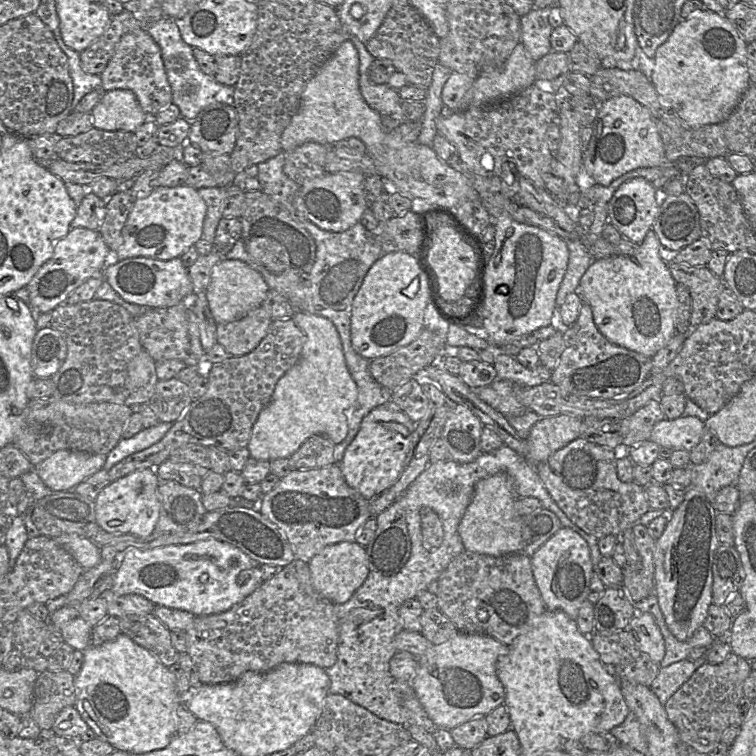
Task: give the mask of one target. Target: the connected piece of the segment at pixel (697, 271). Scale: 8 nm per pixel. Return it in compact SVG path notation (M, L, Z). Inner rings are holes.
M668 262L676 283L685 285L692 299L691 328L708 323L716 316L719 296L727 287L722 277L715 276L706 266L691 266Z

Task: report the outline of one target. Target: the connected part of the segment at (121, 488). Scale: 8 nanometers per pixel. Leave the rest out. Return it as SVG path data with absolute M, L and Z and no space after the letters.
M152 468L136 470L111 482L100 491L94 501L97 524L108 532L149 537L154 532L160 515L160 482L155 469Z

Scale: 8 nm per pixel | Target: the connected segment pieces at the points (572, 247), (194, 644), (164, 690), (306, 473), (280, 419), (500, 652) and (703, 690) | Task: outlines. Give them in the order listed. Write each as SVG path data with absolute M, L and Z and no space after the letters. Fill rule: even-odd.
M581 239L566 241L569 249L568 266L556 296L556 308L559 310L568 294L578 292L580 280L595 260Z
M286 566L230 609L218 614L196 616L185 632L187 653L197 666L202 684L234 682L247 671L263 673L284 662L313 664L326 669L337 660L339 629L334 603L319 594L306 594Z
M119 634L115 639L105 642L101 645L90 645L84 651L84 660L80 672L74 678L76 702L75 707L83 720L95 732L96 736L109 744L115 750L129 752L132 754L143 754L167 747L172 738L176 735L175 710L183 703L183 698L179 694L176 685L176 676L149 650L140 646L125 634Z
M338 464L320 468L292 469L267 494L257 508L285 534L295 559L309 562L324 547L343 541L353 542L361 526L370 518L370 501L345 481Z
M296 311L292 319L303 333L304 343L298 361L278 380L270 401L261 410L256 422L253 425L251 437L247 448L249 450L250 457L257 460L272 461L278 458L289 458L294 452L298 450L298 448L303 444L306 439L315 434L321 434L327 437L335 445L340 443L347 435L349 418L352 412L354 411L355 401L357 399L357 386L347 368L340 336L333 322L328 318L314 315L305 311Z
M458 632L417 657L411 686L436 728L451 730L504 705L505 689L497 676L496 662L508 652L509 646L491 636Z
M731 651L721 663L706 662L668 699L664 705L667 717L674 724L680 739L687 746L708 755L721 742L723 734L730 727L731 714L744 696L743 683L752 670L750 661L754 660L746 660Z

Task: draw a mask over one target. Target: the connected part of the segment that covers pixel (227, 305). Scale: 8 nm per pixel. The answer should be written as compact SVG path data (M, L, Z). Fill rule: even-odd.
M220 260L212 269L210 283L206 289L211 314L217 324L241 319L250 311L260 307L270 288L262 275L241 260Z

